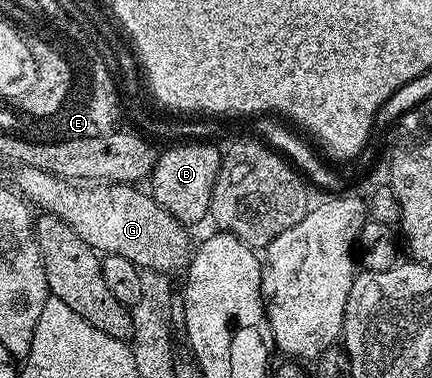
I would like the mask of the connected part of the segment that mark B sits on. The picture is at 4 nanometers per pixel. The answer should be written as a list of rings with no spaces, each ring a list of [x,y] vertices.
[[[184,140],[179,144],[169,145],[169,150],[161,149],[159,158],[150,175],[151,197],[183,224],[200,222],[209,217],[212,209],[212,193],[216,177],[220,171],[221,151],[215,150],[208,140]]]

